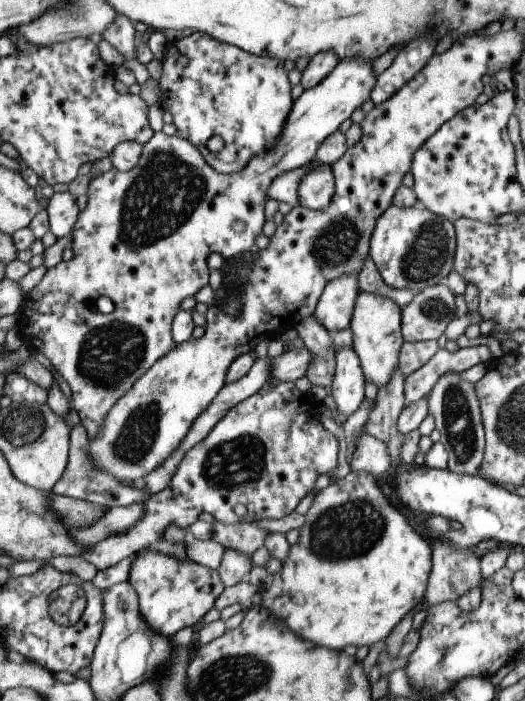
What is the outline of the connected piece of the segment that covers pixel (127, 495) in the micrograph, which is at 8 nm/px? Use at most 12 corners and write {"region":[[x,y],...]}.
{"region":[[80,423],[51,492],[105,510],[149,495],[96,467]]}

